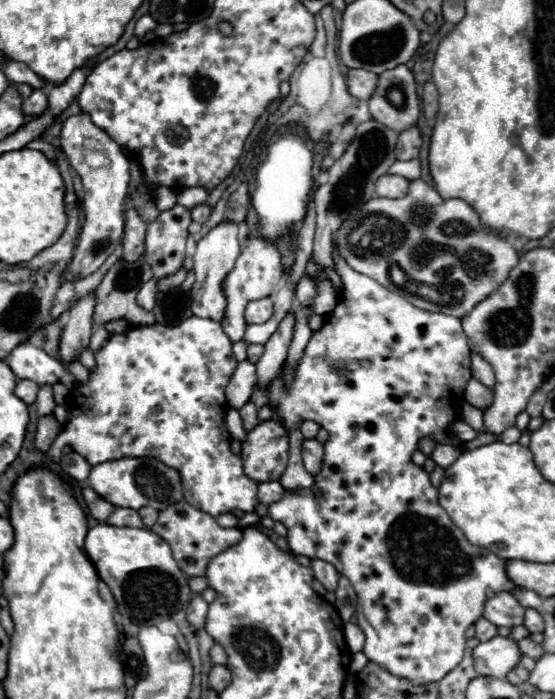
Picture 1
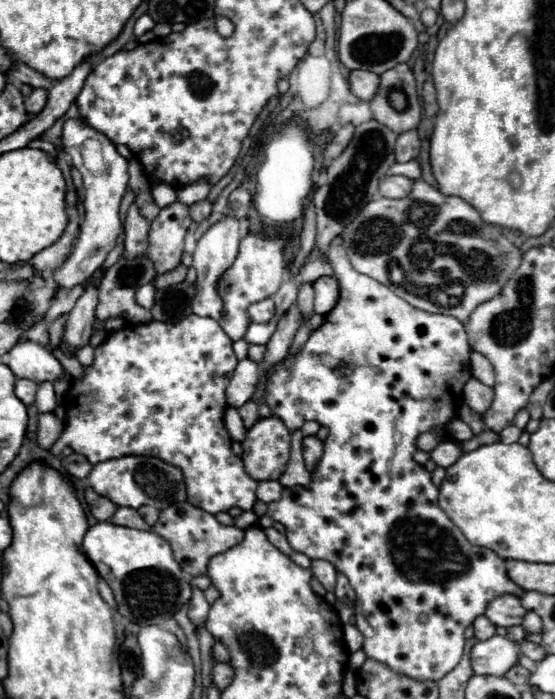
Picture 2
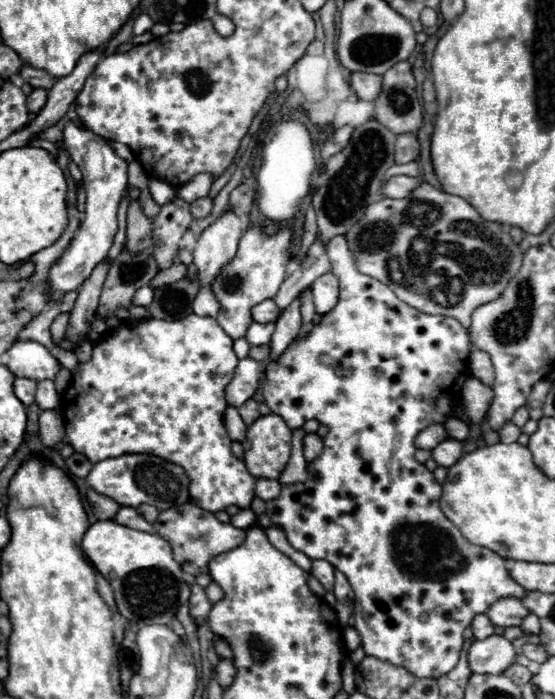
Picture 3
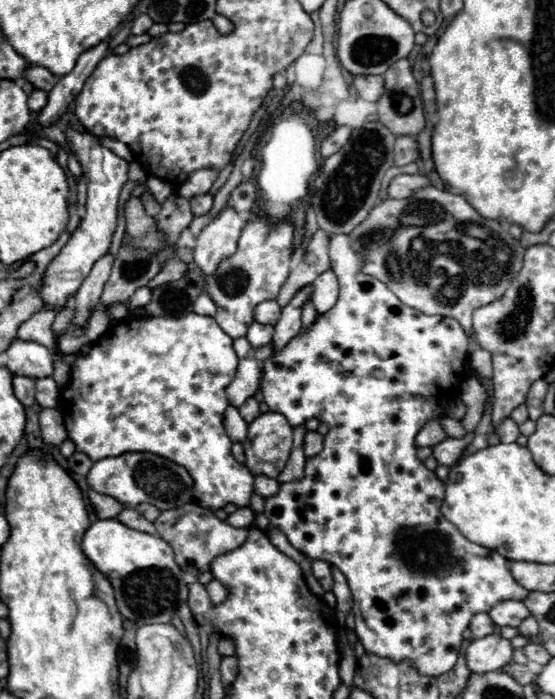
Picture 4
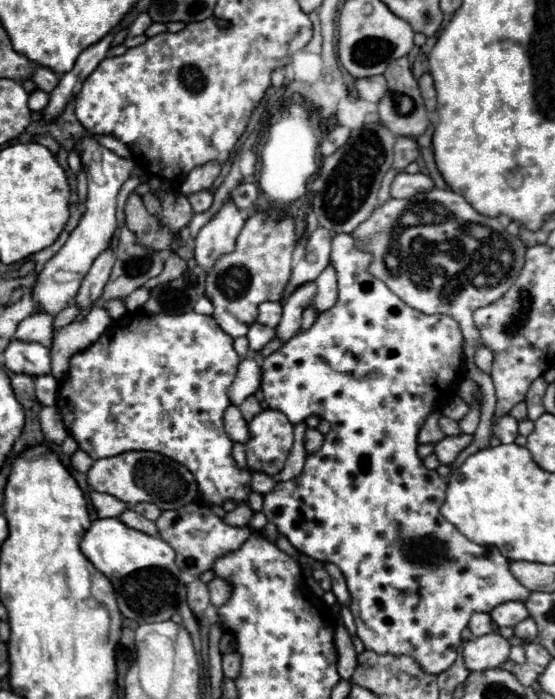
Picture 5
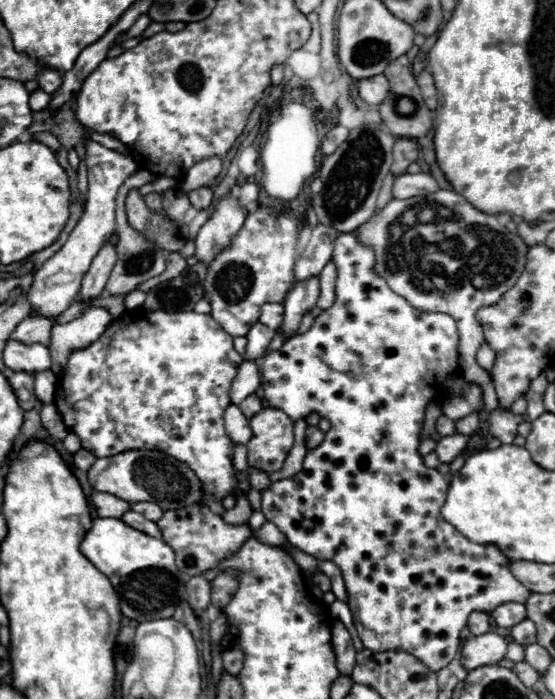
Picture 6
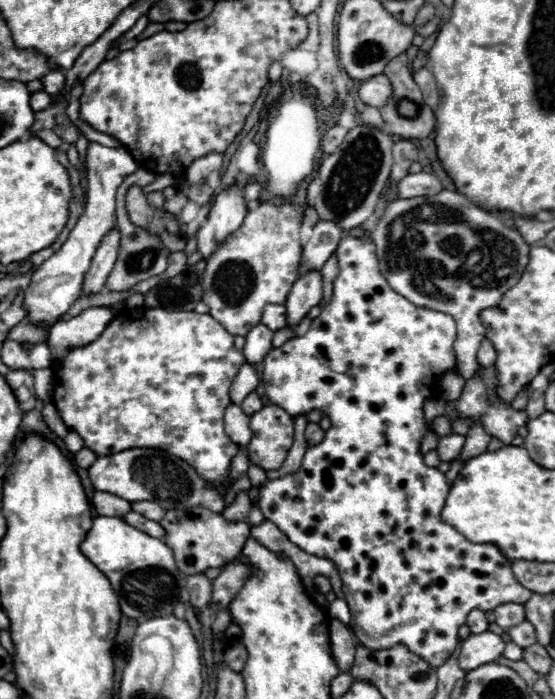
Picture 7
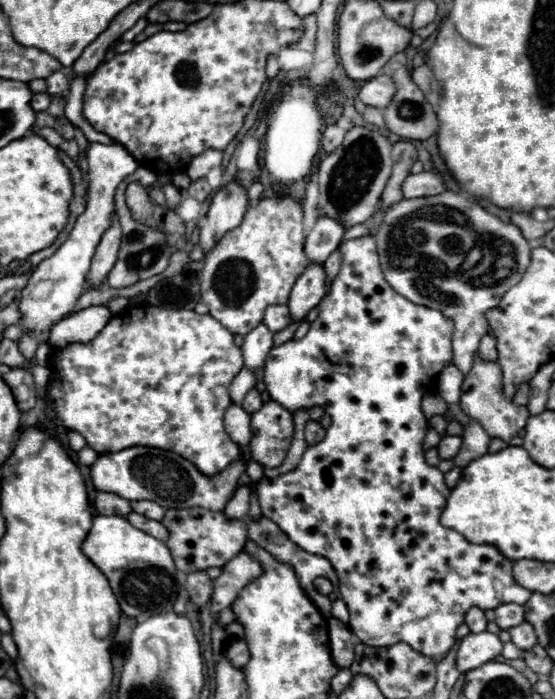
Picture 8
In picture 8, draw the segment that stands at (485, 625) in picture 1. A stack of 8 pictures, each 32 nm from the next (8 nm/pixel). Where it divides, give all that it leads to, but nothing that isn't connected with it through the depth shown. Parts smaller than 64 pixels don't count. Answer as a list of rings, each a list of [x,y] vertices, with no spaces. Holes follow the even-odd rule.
[[[472,606],[472,608],[466,612],[466,620],[464,620],[464,622],[468,624],[468,628],[470,628],[472,632],[484,632],[484,630],[486,630],[486,624],[488,624],[484,610],[480,610],[480,608],[476,608],[476,606]]]

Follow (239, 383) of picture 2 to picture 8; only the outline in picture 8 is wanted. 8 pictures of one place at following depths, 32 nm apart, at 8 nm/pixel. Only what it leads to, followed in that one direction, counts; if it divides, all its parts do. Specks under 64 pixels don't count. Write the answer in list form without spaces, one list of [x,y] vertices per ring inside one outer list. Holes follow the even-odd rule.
[[[242,368],[242,372],[232,380],[230,384],[230,398],[234,404],[242,404],[246,392],[256,386],[256,376],[248,368]]]

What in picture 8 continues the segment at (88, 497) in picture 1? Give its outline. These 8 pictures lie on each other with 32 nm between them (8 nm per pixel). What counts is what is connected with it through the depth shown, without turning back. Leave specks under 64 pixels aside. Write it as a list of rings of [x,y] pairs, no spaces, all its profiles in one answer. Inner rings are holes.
[[[98,492],[96,496],[96,510],[100,514],[116,514],[116,516],[128,516],[132,512],[132,506],[128,500],[116,496],[116,494],[110,494],[110,492]]]

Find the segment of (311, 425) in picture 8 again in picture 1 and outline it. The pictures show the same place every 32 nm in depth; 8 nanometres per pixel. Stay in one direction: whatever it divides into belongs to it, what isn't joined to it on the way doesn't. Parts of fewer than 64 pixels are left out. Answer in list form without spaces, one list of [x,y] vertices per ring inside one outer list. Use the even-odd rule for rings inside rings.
[[[316,438],[304,440],[302,446],[302,458],[304,458],[304,466],[310,474],[316,474],[322,466],[322,458],[324,458],[324,448]]]

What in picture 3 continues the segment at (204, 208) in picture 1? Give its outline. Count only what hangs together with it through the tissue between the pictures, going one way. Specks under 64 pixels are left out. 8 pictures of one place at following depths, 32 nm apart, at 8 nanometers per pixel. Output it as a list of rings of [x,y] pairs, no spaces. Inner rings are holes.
[[[204,196],[204,198],[194,200],[190,204],[190,212],[192,212],[194,218],[204,218],[204,216],[210,214],[210,210],[212,210],[212,198],[210,196]]]

